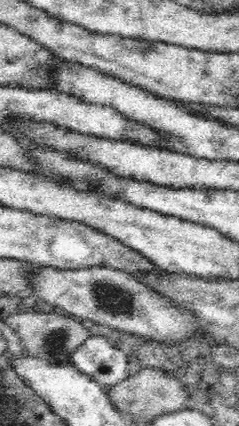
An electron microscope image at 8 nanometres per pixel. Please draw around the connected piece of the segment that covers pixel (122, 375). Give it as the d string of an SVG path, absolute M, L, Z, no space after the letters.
M91 335L72 354L72 360L77 369L103 386L127 378L127 356L104 336Z

